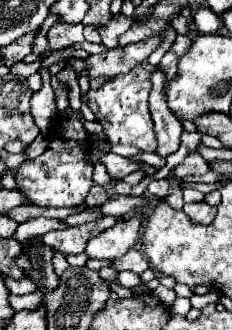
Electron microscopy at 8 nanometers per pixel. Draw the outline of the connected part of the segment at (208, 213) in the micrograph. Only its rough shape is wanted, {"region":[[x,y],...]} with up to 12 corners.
{"region":[[208,202],[184,204],[182,208],[192,222],[210,224],[216,206]]}

